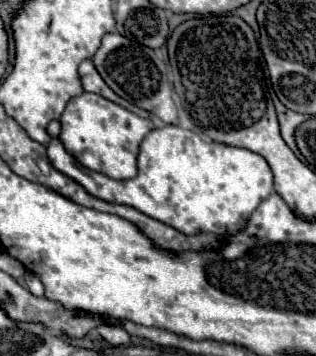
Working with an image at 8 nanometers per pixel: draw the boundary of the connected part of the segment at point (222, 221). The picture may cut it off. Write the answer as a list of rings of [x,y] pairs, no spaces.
[[[164,125],[160,129],[150,131],[144,137],[144,141],[140,145],[140,153],[138,153],[138,175],[128,181],[114,183],[114,179],[110,179],[102,173],[80,167],[80,163],[76,163],[76,159],[72,159],[72,155],[66,153],[60,139],[52,139],[48,143],[48,159],[54,165],[54,169],[58,169],[66,177],[74,179],[76,183],[80,183],[96,199],[134,207],[152,219],[158,219],[162,223],[168,223],[170,227],[176,227],[180,233],[186,233],[186,235],[200,233],[200,231],[216,233],[216,235],[224,235],[224,237],[234,235],[236,231],[246,227],[246,221],[252,215],[252,211],[274,191],[274,187],[272,187],[274,175],[270,171],[268,161],[262,155],[258,155],[250,149],[232,147],[232,145],[224,145],[224,143],[206,143],[194,131],[188,131],[188,129],[182,129],[176,125]]]

